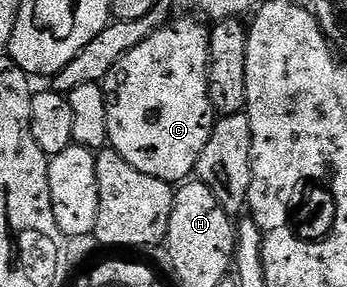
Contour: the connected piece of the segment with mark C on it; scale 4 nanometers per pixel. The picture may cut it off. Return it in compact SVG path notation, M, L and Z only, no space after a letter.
M174 18L151 33L147 41L135 45L131 53L120 59L103 80L108 146L117 151L127 165L135 165L139 173L159 177L174 185L188 180L196 172L203 145L207 145L215 122L215 112L209 100L209 27L193 19Z

